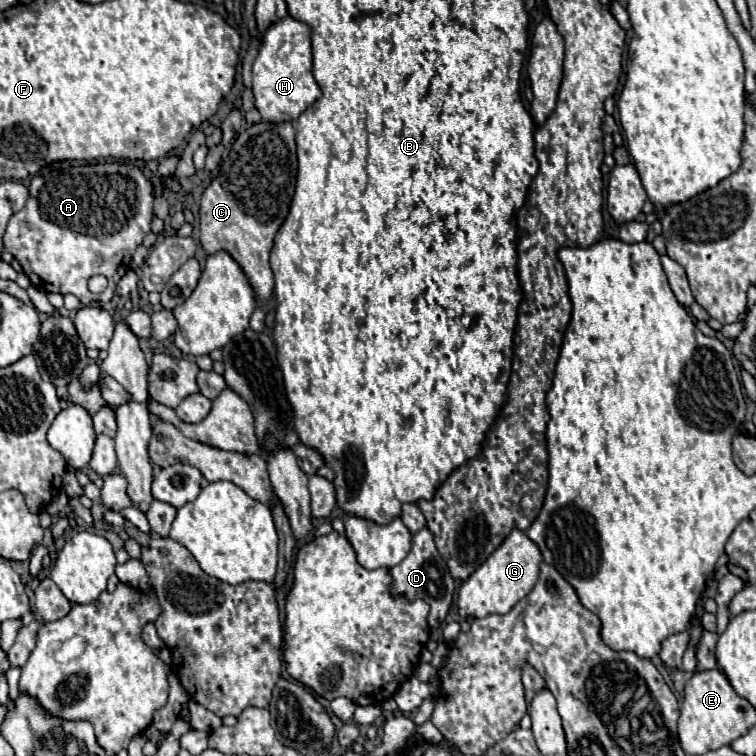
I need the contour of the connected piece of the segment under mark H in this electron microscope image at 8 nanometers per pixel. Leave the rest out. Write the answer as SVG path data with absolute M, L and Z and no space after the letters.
M290 15L272 23L260 37L260 51L254 61L252 73L252 91L262 119L276 123L294 123L308 105L322 97L322 91L312 75L310 27Z

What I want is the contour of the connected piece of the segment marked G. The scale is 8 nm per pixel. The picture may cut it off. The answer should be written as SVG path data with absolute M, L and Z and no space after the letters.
M512 529L512 533L502 541L502 545L462 583L458 591L458 613L462 617L486 617L492 613L504 615L508 613L520 599L524 599L538 577L538 567L542 563L542 553L532 539L520 531Z

